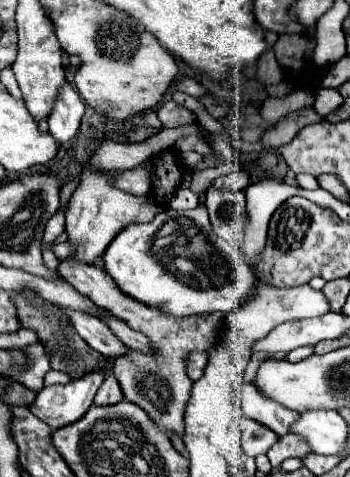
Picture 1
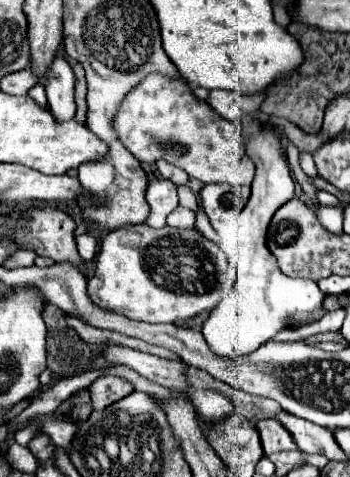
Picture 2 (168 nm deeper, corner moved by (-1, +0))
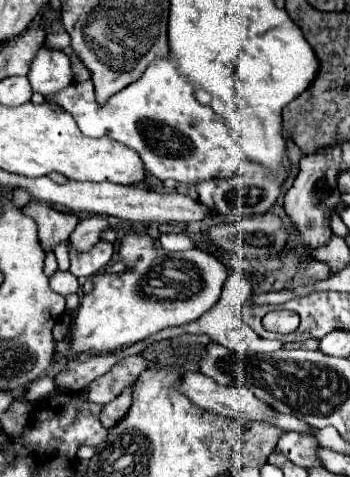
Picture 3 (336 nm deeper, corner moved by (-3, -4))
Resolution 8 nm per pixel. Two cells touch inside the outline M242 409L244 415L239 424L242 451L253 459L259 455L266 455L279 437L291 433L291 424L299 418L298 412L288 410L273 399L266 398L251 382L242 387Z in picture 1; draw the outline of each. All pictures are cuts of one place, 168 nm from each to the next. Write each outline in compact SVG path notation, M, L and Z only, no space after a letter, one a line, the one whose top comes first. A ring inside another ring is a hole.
M251 382L242 387L242 409L245 417L267 426L279 437L291 433L291 424L299 418L298 412L266 398Z
M244 415L240 418L239 428L242 451L253 459L266 455L279 439L273 430Z

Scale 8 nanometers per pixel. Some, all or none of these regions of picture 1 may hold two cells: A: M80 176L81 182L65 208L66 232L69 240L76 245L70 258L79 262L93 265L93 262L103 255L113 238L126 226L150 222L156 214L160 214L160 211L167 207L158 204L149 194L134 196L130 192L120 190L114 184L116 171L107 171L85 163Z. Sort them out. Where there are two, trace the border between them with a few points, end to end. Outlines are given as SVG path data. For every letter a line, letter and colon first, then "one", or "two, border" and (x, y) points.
A: one

